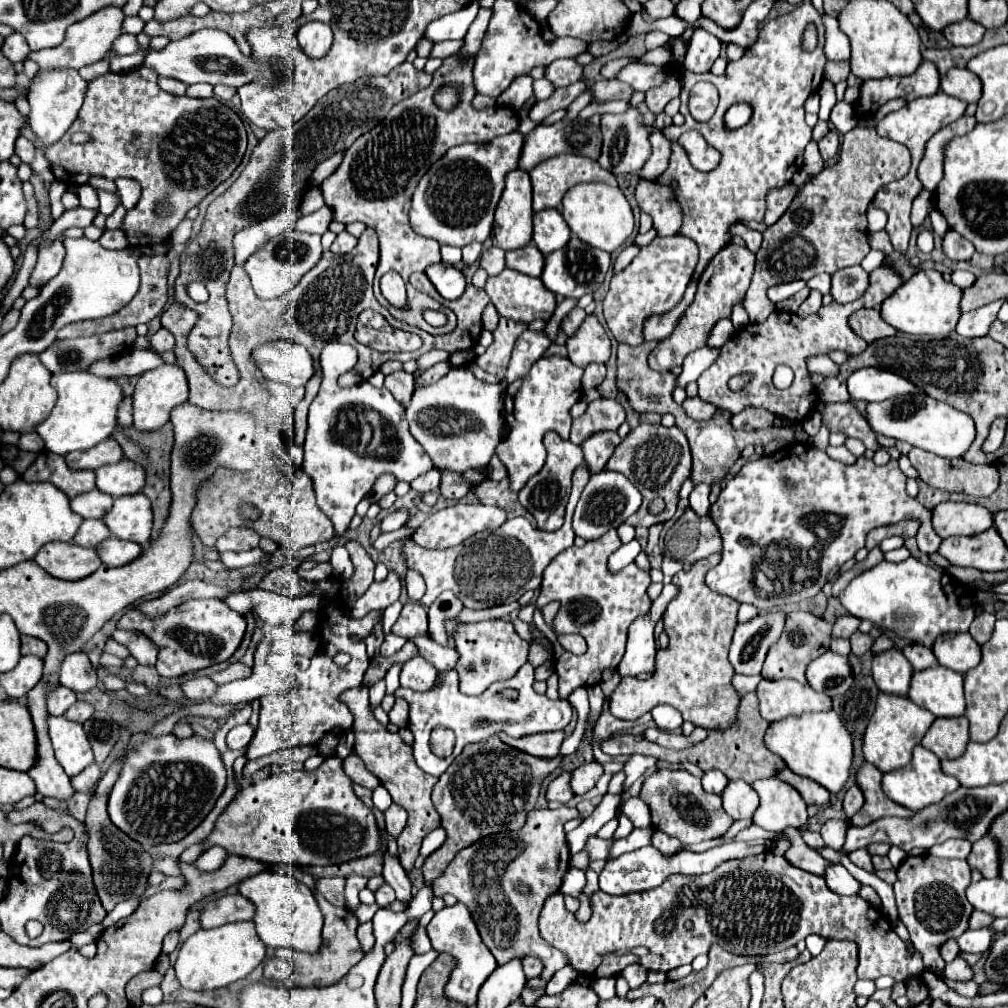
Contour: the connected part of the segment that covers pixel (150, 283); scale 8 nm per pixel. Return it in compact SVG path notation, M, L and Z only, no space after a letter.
M163 254L157 256L143 256L139 258L139 270L141 270L141 286L139 292L135 294L135 298L119 312L105 316L105 318L97 318L97 320L83 320L83 322L73 322L63 326L57 332L57 338L75 338L75 336L93 336L93 334L103 334L103 332L111 332L111 330L121 330L127 326L137 326L141 322L151 322L155 316L159 316L167 304L167 274L169 274L169 260Z

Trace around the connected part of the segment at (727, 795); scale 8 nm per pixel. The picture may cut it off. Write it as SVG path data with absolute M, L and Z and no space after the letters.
M731 780L727 788L721 792L723 808L733 820L741 818L753 818L755 806L759 806L759 798L755 790L741 780Z

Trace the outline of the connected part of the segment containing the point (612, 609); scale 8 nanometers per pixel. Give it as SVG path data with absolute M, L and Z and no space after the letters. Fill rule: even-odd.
M609 530L597 540L589 540L583 548L571 546L557 554L551 564L543 572L541 594L537 598L537 612L533 616L535 626L549 638L553 644L553 664L555 672L559 674L559 698L569 700L571 692L577 688L595 686L601 680L601 672L605 668L617 668L625 644L627 644L627 630L631 622L639 616L649 614L651 600L647 596L647 586L651 584L649 572L637 568L637 564L629 564L619 574L611 574L607 570L607 558L621 546L617 530ZM559 600L561 608L555 616L555 630L551 630L541 614L541 608L551 602ZM555 632L559 634L581 634L587 640L587 652L583 656L575 656L561 648Z

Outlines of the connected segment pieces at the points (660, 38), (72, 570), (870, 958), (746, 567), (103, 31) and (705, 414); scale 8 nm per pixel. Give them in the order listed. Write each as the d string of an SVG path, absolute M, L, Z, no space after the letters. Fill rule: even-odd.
M651 30L651 32L647 32L647 36L645 36L645 46L647 46L647 50L653 50L653 48L663 46L667 40L669 40L667 34L663 34L663 32L659 32L659 30Z
M47 542L35 556L35 562L49 576L59 578L59 580L81 580L81 578L87 578L89 574L93 574L101 566L101 558L97 556L97 552L93 548L81 548L81 546L69 544L69 542Z
M771 852L727 860L701 876L671 874L661 886L645 892L623 896L595 892L591 904L593 914L589 922L577 922L565 910L559 894L547 898L539 930L551 946L569 956L571 966L595 978L615 976L629 964L667 972L691 964L697 954L707 954L713 944L743 956L781 952L809 934L853 940L859 948L859 978L877 980L889 974L895 982L907 982L923 972L919 952L913 950L909 954L907 944L893 932L889 920L863 898L833 894L823 876L809 874ZM685 920L693 922L691 930L685 928Z
M803 442L787 444L777 450L775 456L771 454L747 462L739 474L727 482L719 500L711 504L709 510L723 540L723 560L709 570L707 586L741 604L753 604L757 610L775 608L779 604L777 598L761 600L755 594L753 566L763 558L775 538L787 538L787 542L794 542L794 547L800 550L819 550L819 582L815 582L811 590L805 590L805 598L811 598L825 586L829 572L839 572L839 568L865 546L869 530L907 518L919 518L923 522L917 534L919 550L925 554L937 552L941 538L931 526L931 511L907 496L905 484L907 476L895 460L877 466L869 458L859 458L853 466L847 466L811 444L805 444L803 450Z
M109 6L107 10L99 10L99 12L91 14L91 18L85 18L83 22L73 24L67 30L67 36L65 36L61 46L31 52L29 56L45 70L59 70L59 68L75 68L75 70L79 70L83 66L89 66L89 64L99 62L101 58L105 58L105 54L109 52L113 40L123 34L123 20L125 20L123 10L119 10L115 6Z
M699 396L687 398L687 400L683 402L683 410L685 410L685 414L687 414L689 418L693 418L693 420L709 420L709 418L717 412L715 406L711 406L709 402L703 402Z

